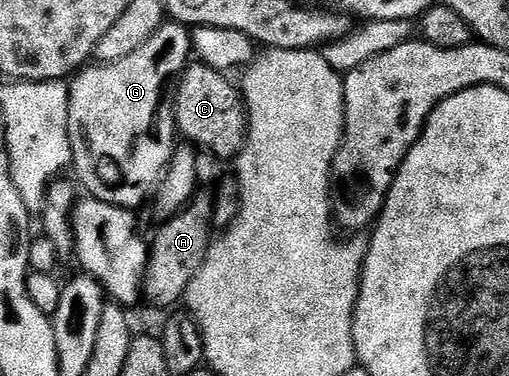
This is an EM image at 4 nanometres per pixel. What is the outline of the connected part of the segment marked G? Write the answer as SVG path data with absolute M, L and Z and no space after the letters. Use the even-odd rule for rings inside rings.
M165 22L160 29L150 38L150 42L146 42L146 46L138 46L138 50L134 50L134 54L130 54L130 58L122 58L122 62L114 62L113 64L100 64L85 67L83 70L75 73L70 80L70 91L68 94L68 133L70 134L70 146L72 147L72 163L71 167L76 168L74 173L75 179L79 181L89 197L93 200L101 200L102 202L110 202L119 208L129 210L139 209L139 204L144 199L151 197L156 189L160 186L165 172L168 171L168 163L172 160L172 153L178 147L178 133L176 130L176 119L174 118L174 110L172 109L172 98L176 81L183 74L185 68L190 63L190 57L193 55L192 38L189 29L185 25L175 22Z

